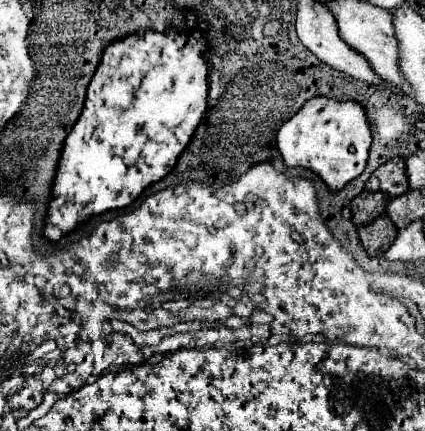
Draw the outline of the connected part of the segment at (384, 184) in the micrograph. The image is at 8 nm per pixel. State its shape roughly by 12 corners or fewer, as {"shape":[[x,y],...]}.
{"shape":[[394,157],[366,181],[392,197],[408,191],[404,159]]}

